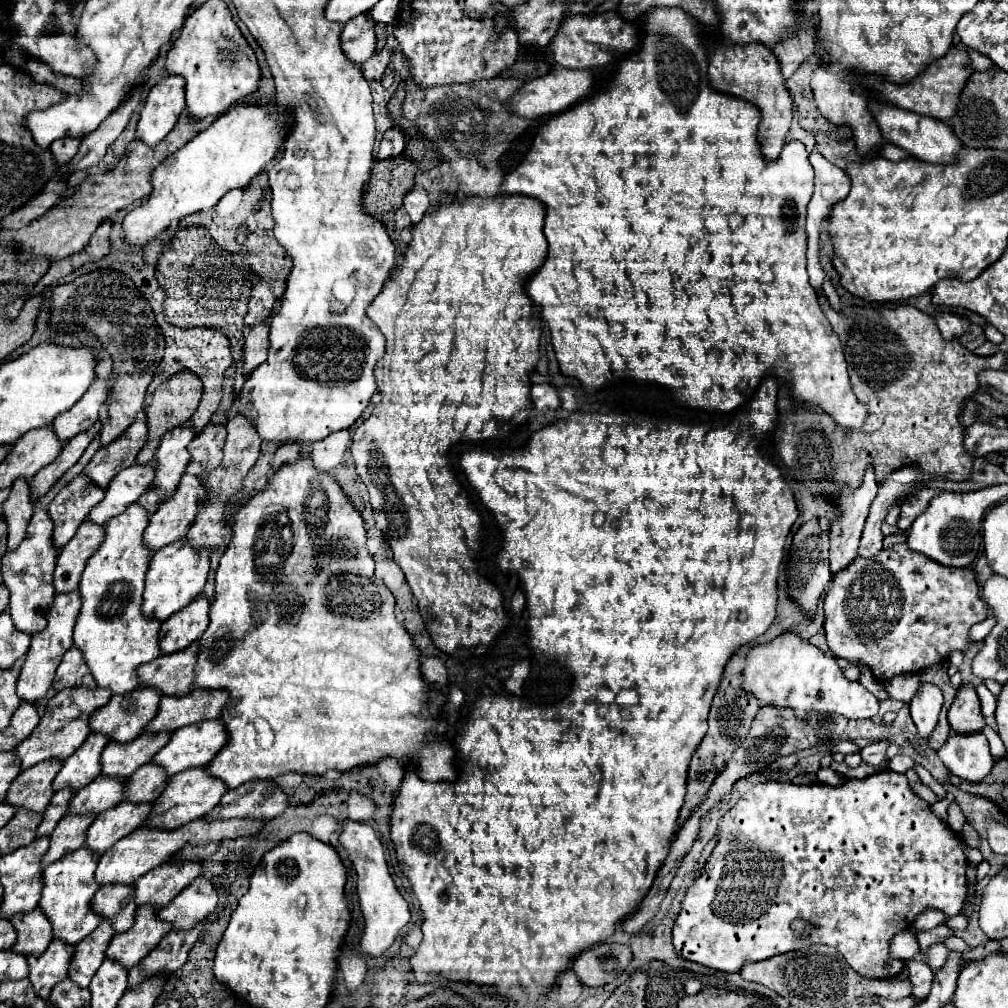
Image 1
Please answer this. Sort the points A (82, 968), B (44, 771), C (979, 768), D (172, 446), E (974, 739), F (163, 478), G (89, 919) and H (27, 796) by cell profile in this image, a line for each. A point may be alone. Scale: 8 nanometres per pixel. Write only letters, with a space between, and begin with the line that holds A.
A
B H
C E
D F
G

